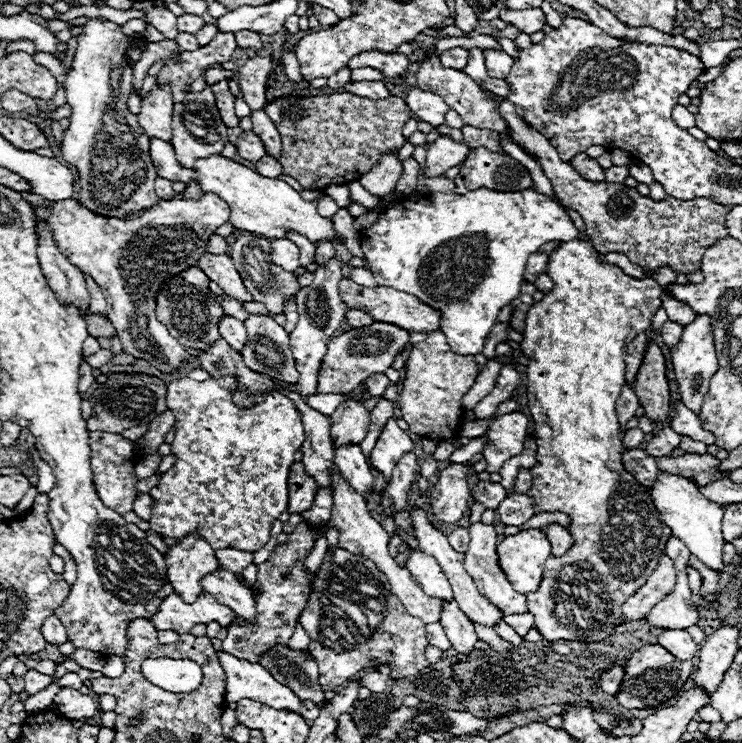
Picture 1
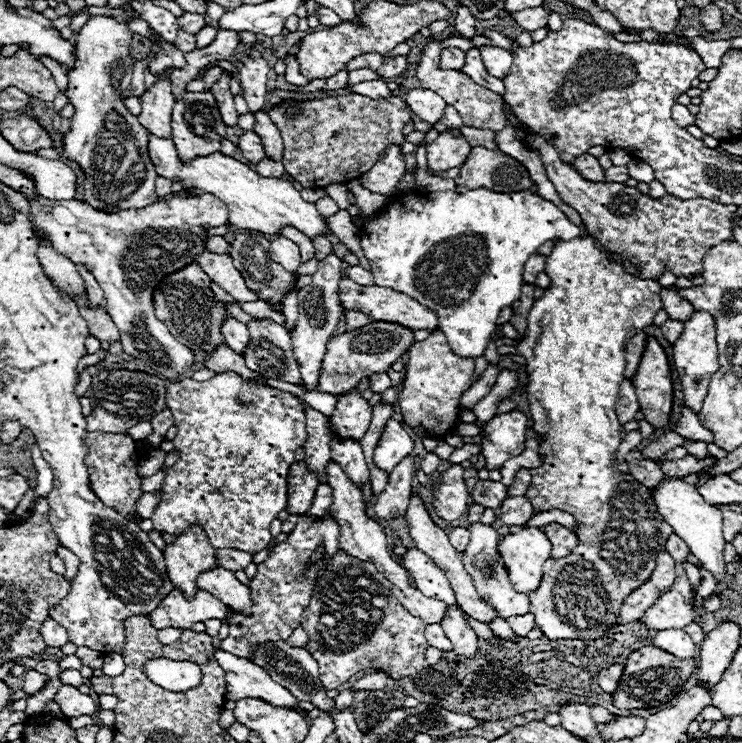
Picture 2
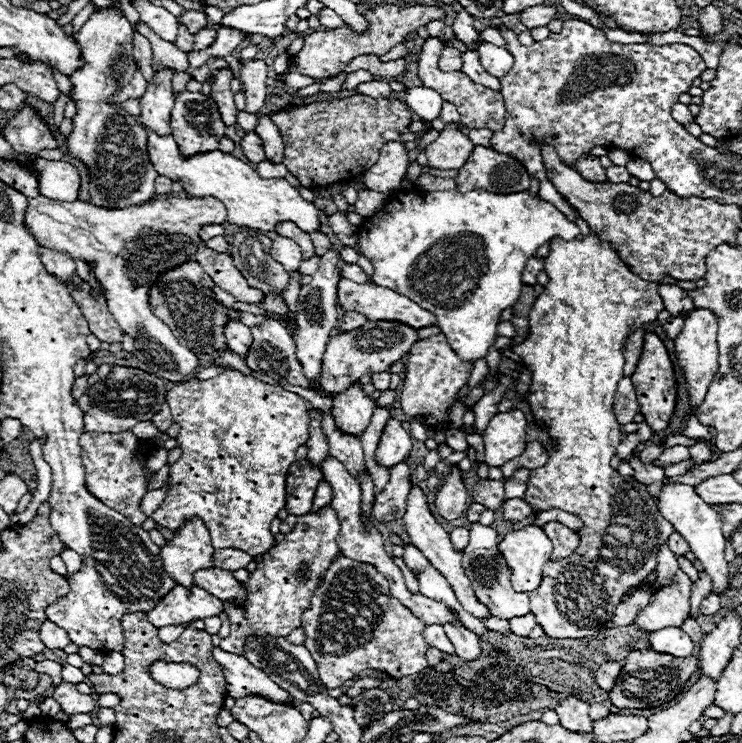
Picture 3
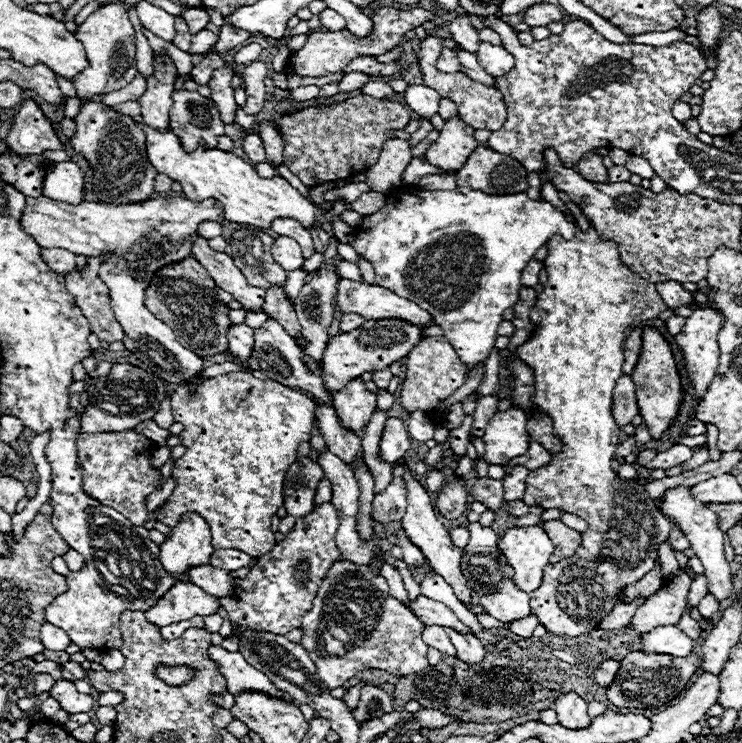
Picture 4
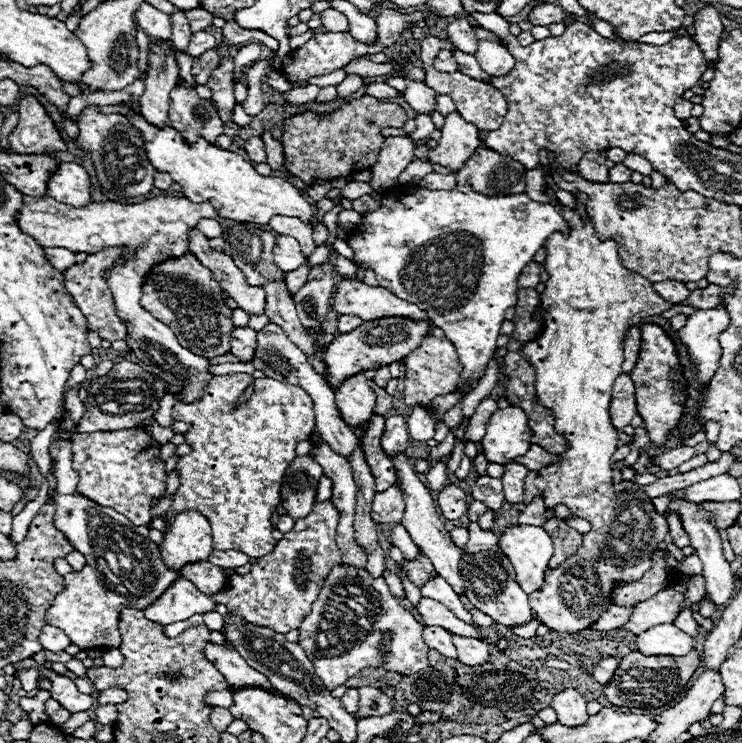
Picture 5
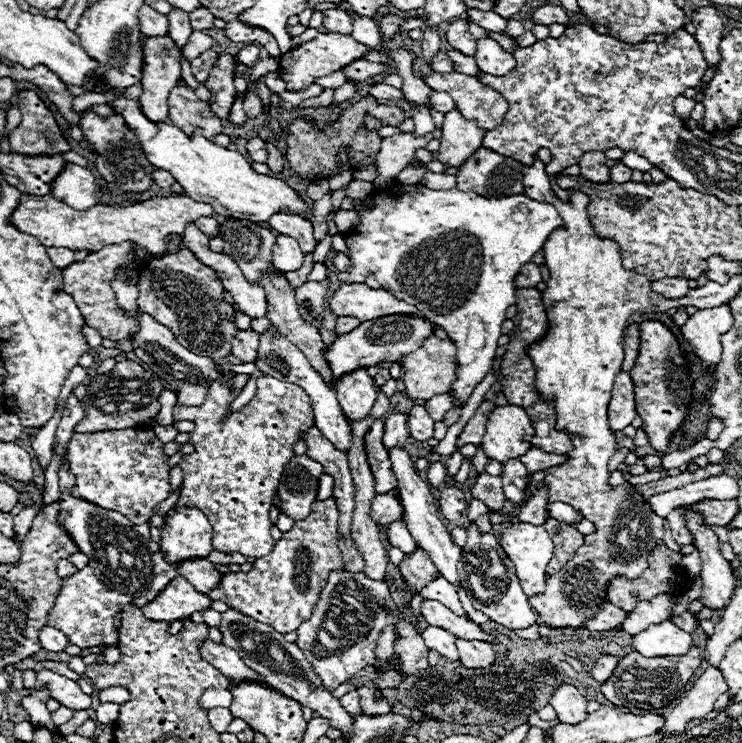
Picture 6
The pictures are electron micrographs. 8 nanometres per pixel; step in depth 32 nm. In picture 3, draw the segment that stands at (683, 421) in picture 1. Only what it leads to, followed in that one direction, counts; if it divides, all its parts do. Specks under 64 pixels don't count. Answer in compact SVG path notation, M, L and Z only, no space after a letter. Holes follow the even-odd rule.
M690 416L690 418L688 418L688 426L684 428L682 434L688 436L688 438L704 438L704 440L710 440L708 428L702 426L702 422L698 422L696 416Z

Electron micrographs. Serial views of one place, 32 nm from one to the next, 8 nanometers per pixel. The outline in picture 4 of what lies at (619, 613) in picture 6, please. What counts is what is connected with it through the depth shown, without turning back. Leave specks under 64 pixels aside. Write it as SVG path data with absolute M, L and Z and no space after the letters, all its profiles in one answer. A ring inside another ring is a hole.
M634 600L632 604L616 604L616 606L612 608L612 612L606 614L606 618L602 618L602 622L598 622L598 628L600 628L600 630L624 628L624 626L632 620L636 608L638 608L642 602L644 602L644 600Z

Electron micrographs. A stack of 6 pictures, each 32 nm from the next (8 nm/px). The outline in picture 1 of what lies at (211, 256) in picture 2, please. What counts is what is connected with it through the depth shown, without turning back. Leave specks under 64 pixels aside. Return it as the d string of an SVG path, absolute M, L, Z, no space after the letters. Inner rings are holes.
M202 254L202 258L198 258L198 268L204 270L204 274L216 282L228 296L236 298L238 302L252 302L250 292L246 290L242 276L238 274L238 270L232 264L232 258L228 254Z

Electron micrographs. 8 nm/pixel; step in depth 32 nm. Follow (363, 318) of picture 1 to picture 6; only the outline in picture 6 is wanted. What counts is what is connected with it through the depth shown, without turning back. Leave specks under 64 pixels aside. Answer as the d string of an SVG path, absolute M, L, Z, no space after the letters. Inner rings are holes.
M340 316L340 318L336 320L336 334L342 336L342 334L354 330L358 324L360 324L358 318L352 318L352 316Z

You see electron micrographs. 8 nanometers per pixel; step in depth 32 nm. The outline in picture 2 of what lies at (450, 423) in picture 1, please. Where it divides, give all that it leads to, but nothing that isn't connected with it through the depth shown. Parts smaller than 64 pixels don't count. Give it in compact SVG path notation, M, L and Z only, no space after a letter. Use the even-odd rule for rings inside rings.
M440 330L426 340L412 344L406 354L406 378L398 400L404 422L410 428L420 426L432 436L446 436L454 428L454 414L460 396L472 386L472 372L474 360L456 356Z

